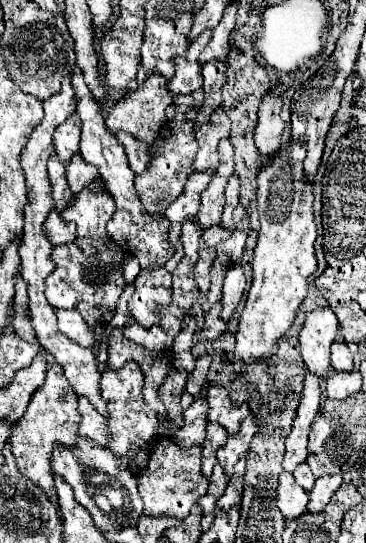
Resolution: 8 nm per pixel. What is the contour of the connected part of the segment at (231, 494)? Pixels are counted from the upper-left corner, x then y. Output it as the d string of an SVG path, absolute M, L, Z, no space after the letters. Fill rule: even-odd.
M242 457L242 459L236 463L234 475L230 477L224 495L222 495L222 497L218 499L218 503L216 503L216 507L218 507L220 511L230 511L230 507L240 507L240 501L242 501L242 479L244 479L244 467L246 467L244 461L246 461L246 459Z

